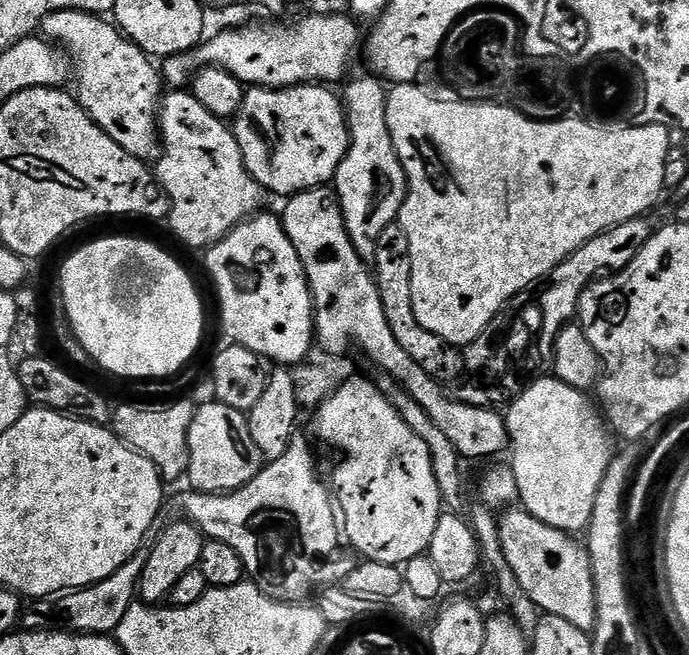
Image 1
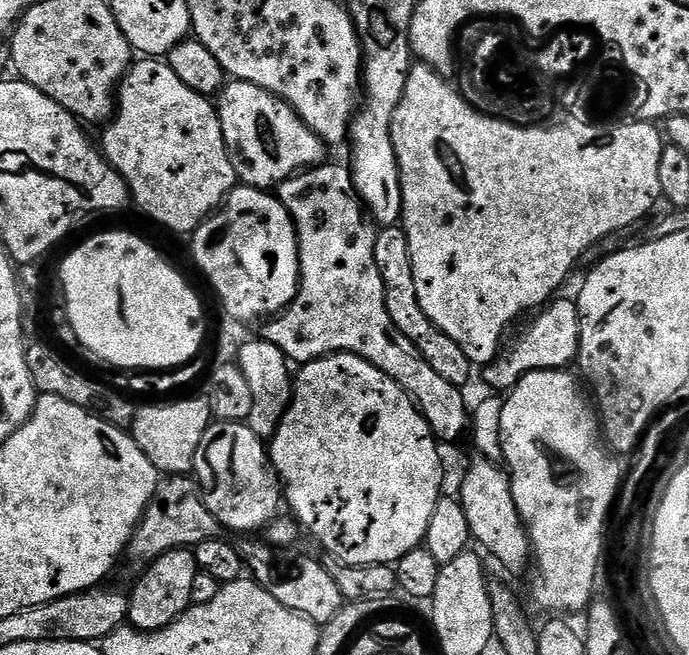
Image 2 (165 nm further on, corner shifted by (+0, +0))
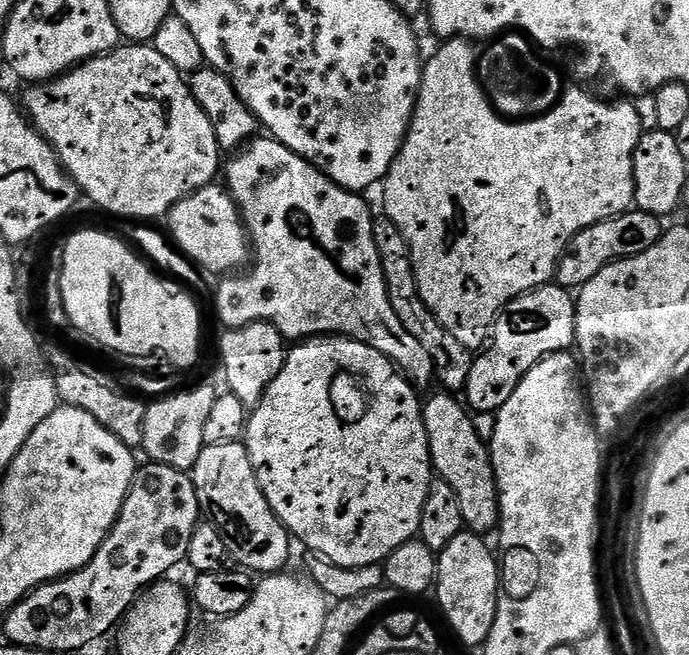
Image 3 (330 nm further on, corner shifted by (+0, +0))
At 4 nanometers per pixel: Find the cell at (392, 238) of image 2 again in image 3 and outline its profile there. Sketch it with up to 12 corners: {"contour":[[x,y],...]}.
{"contour":[[373,219],[398,322],[421,344],[441,389],[463,393],[473,353],[422,302],[402,230]]}

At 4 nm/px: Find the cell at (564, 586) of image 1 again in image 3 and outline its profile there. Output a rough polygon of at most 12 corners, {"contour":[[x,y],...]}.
{"contour":[[455,395],[423,405],[435,475],[465,529],[500,518],[489,445]]}

